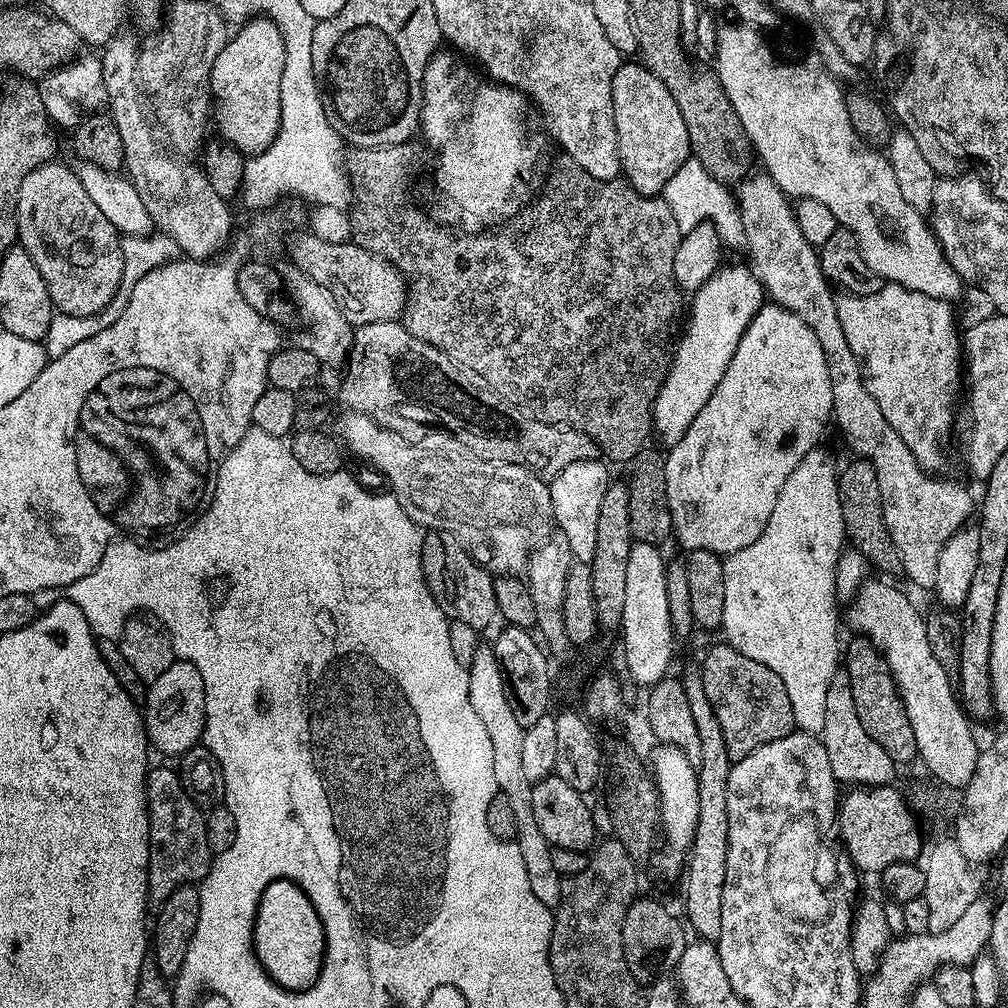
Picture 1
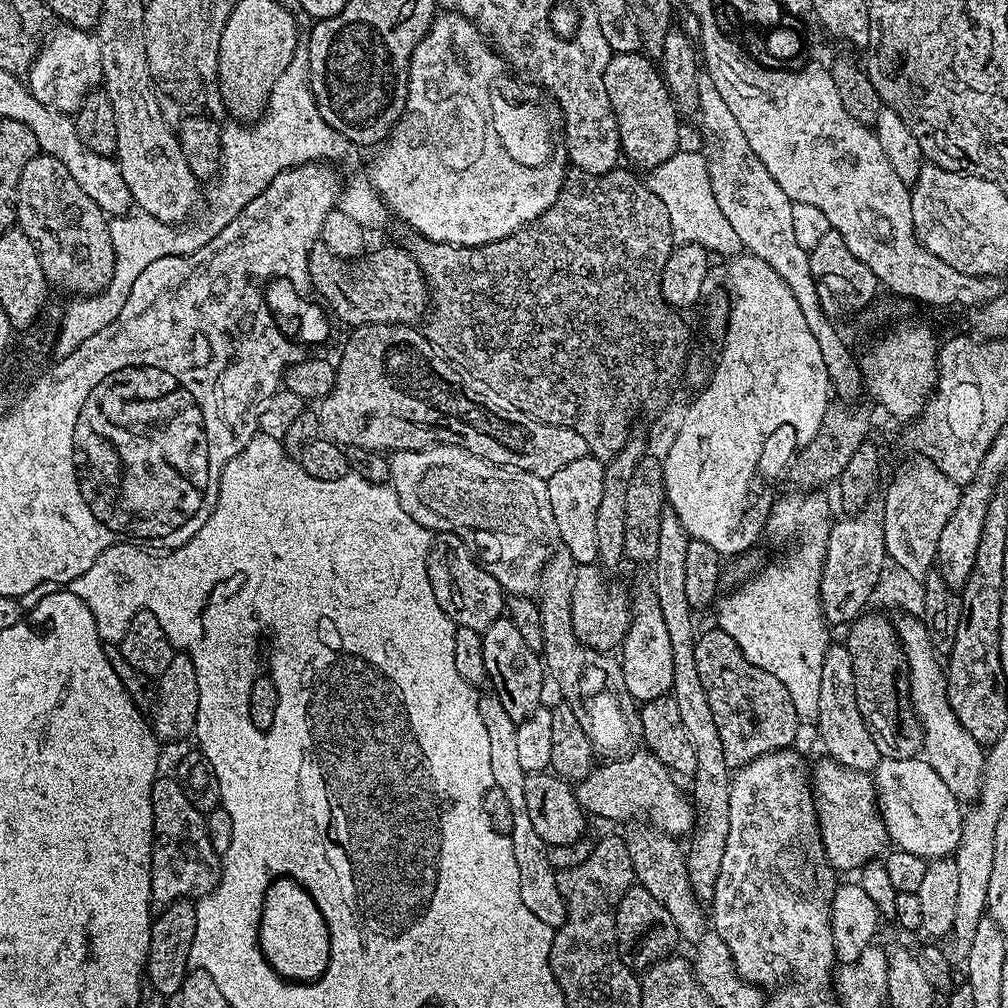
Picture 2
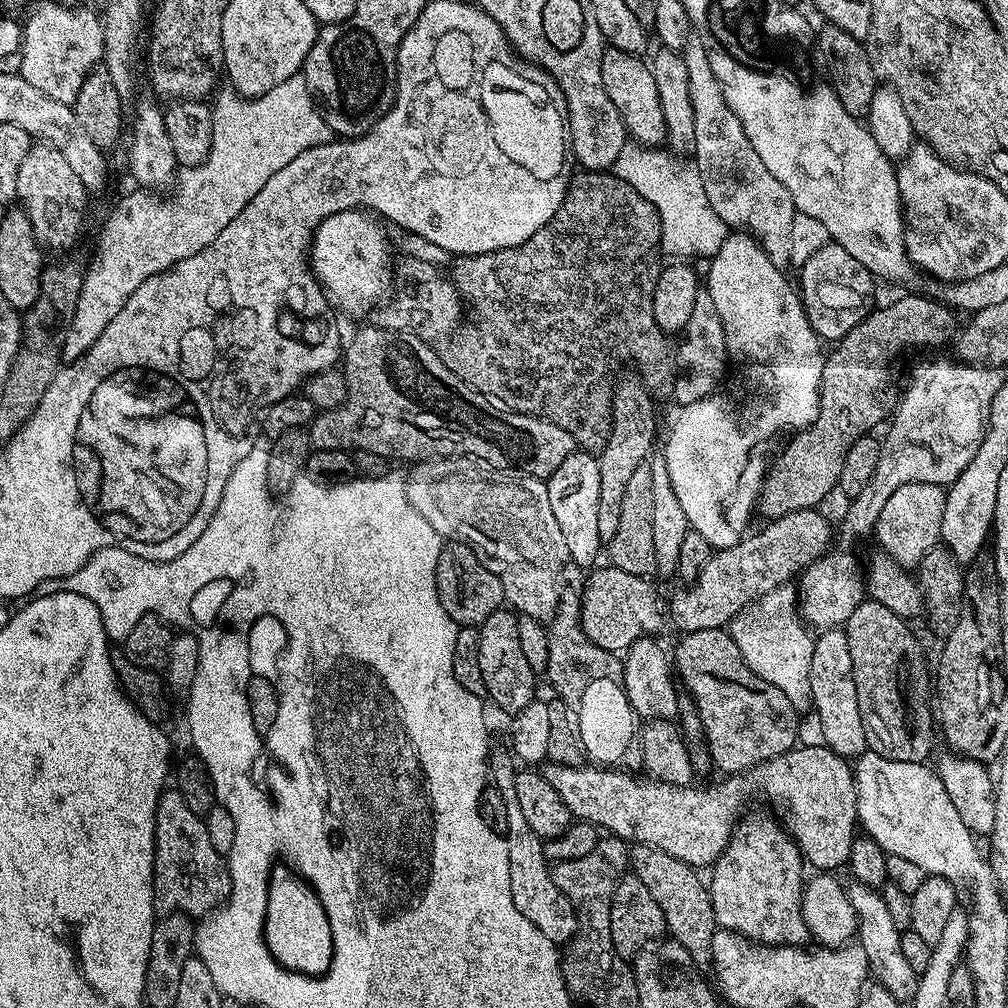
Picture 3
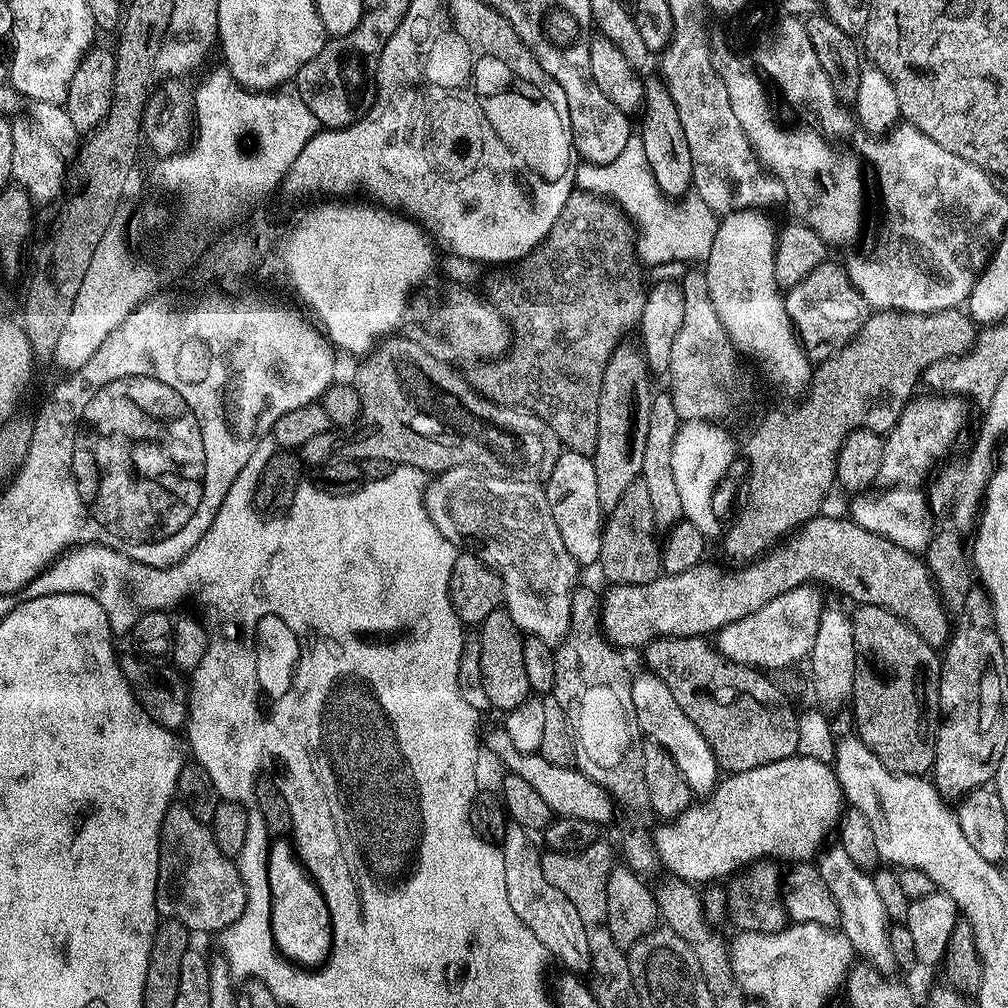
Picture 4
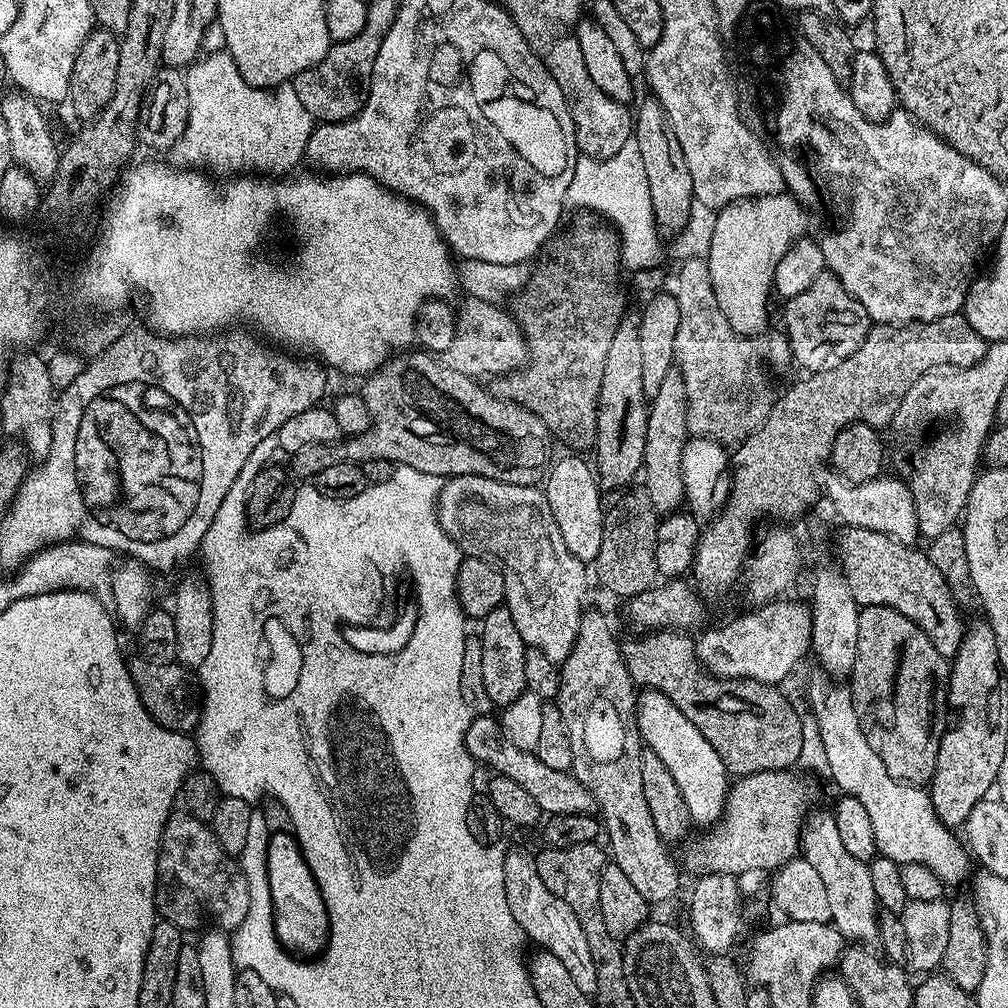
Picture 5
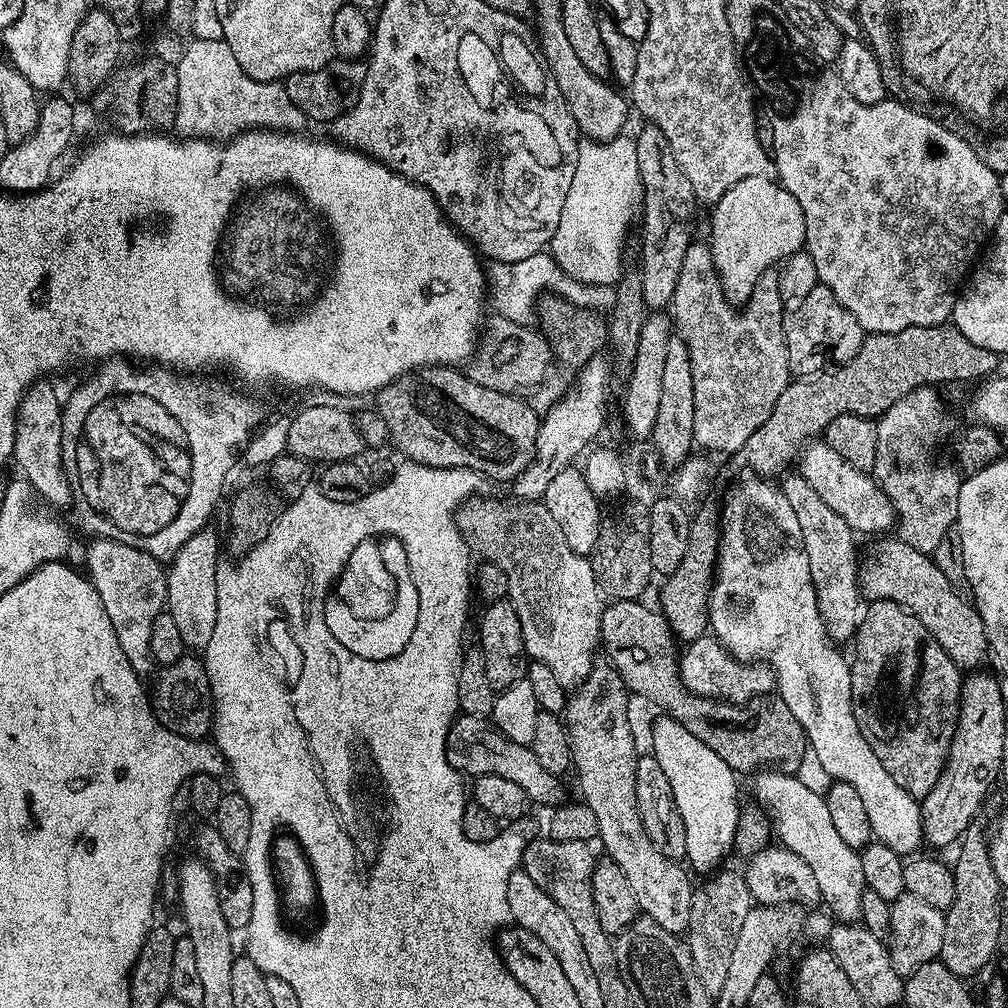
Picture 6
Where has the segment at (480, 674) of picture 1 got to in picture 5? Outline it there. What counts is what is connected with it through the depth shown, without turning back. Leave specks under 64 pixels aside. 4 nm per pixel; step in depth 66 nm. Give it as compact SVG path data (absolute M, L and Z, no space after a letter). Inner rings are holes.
M504 852L504 881L506 882L506 902L510 905L510 914L518 922L518 926L524 931L525 937L537 945L537 949L554 954L562 966L566 966L570 978L574 978L578 990L582 994L595 997L596 971L594 970L594 958L590 958L590 946L586 946L586 934L582 931L582 922L578 922L574 910L566 906L558 894L538 875L536 857L528 852Z

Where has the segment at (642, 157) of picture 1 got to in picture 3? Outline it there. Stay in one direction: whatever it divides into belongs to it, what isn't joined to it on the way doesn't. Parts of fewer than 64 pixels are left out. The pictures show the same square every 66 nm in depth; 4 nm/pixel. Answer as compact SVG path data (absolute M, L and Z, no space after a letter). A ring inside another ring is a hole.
M609 47L602 62L602 86L610 94L610 102L620 111L627 135L635 143L660 146L665 143L668 131L666 118L662 114L662 102L658 102L658 89L649 65L639 55Z

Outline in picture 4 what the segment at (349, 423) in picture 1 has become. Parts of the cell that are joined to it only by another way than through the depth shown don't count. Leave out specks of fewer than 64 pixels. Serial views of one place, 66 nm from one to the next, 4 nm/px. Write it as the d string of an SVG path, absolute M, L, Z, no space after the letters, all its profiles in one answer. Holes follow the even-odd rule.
M453 464L435 473L423 493L428 517L441 534L454 545L466 545L502 578L504 604L521 633L559 645L570 626L578 565L562 546L543 487L531 480L494 476L470 464Z

